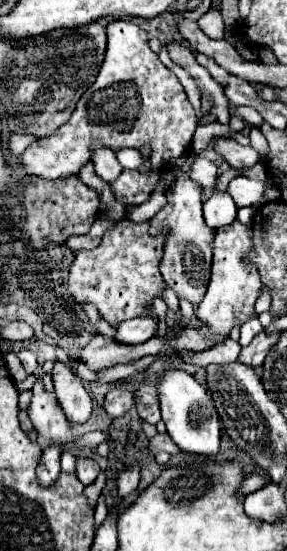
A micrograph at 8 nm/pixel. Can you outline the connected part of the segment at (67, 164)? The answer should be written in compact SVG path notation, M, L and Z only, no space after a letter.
M125 20L109 22L105 30L107 54L95 84L83 94L67 124L63 124L51 138L33 140L19 156L17 164L23 166L25 174L41 176L45 180L77 174L81 166L91 160L89 144L97 138L111 150L141 148L149 144L153 148L151 164L155 168L163 168L169 160L189 152L199 120L177 76L165 68L159 56L149 48L147 32Z

